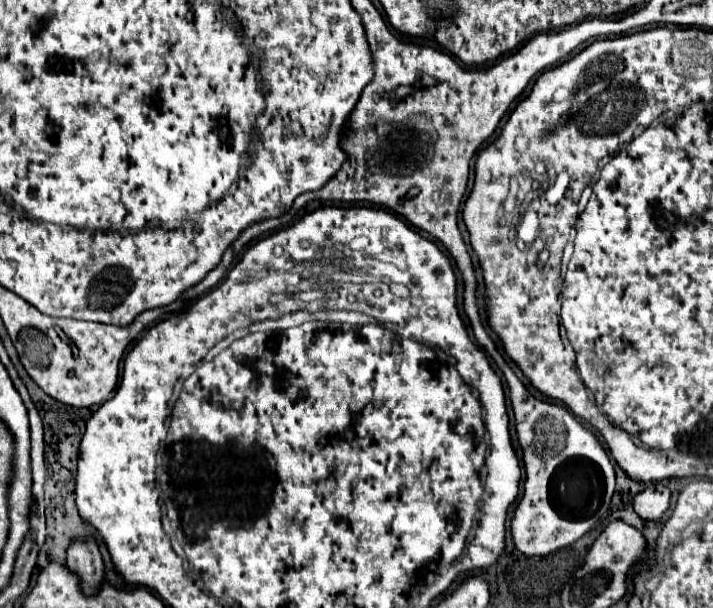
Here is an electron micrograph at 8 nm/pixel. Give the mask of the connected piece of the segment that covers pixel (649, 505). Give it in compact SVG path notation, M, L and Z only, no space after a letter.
M653 484L633 498L633 508L643 520L657 520L669 508L671 492L663 484Z

